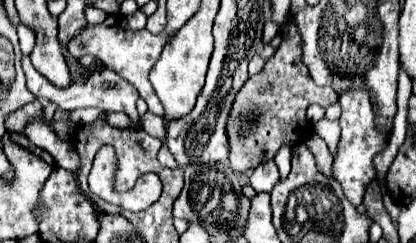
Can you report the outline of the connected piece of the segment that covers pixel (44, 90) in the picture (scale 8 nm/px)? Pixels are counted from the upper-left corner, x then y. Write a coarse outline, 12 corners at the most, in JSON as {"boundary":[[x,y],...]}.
{"boundary":[[23,56],[27,88],[63,112],[125,112],[139,128],[137,90],[107,68],[59,90]]}

